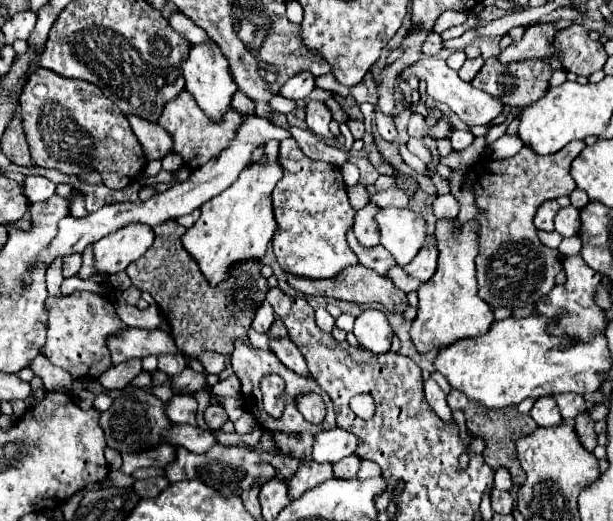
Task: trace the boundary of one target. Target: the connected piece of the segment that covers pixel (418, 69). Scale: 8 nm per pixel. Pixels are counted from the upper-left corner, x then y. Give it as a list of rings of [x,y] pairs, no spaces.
[[[424,57],[424,59],[416,61],[416,63],[406,65],[406,67],[400,71],[400,79],[406,81],[408,77],[416,77],[418,81],[424,81],[424,83],[426,83],[426,93],[428,93],[434,101],[446,103],[446,105],[448,105],[466,125],[470,125],[470,127],[474,127],[474,125],[490,125],[490,121],[494,121],[494,119],[502,113],[502,109],[504,109],[504,105],[502,105],[498,99],[494,99],[492,95],[488,95],[488,93],[484,93],[484,91],[472,87],[470,83],[462,81],[462,79],[458,77],[458,73],[456,73],[454,69],[450,69],[450,67],[446,65],[446,61],[440,59],[440,57]]]

